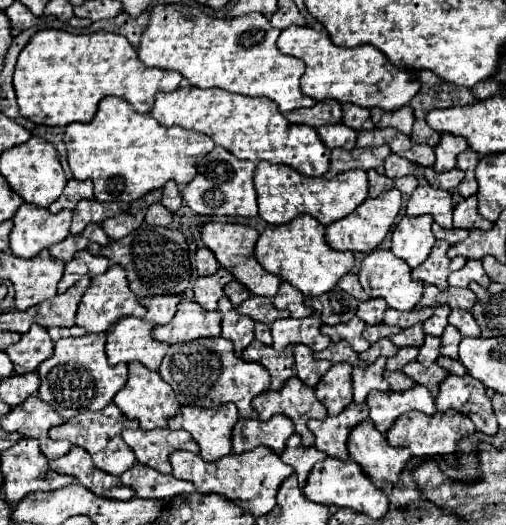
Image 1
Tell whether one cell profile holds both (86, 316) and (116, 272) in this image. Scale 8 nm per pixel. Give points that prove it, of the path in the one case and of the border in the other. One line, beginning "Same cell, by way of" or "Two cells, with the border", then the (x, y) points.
Same cell, by way of (88, 306), (95, 300)

